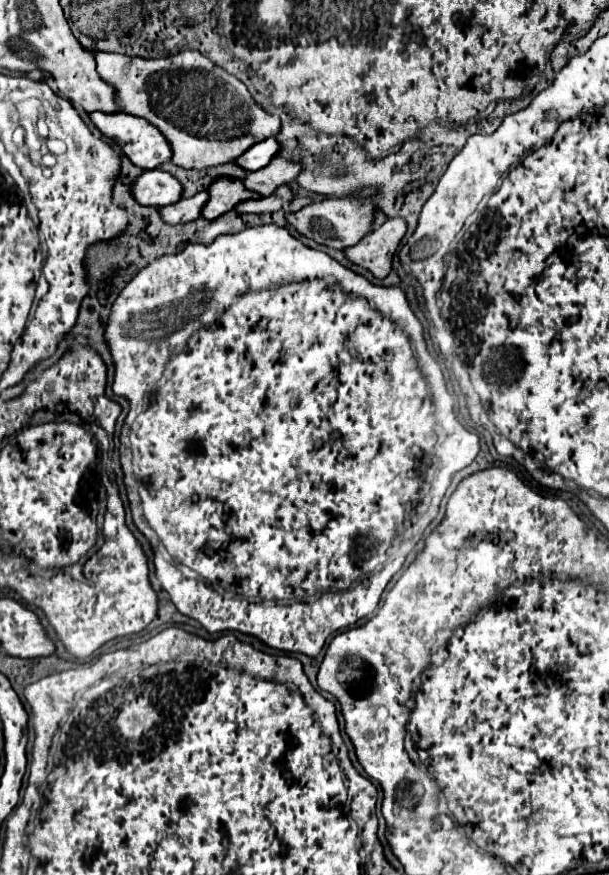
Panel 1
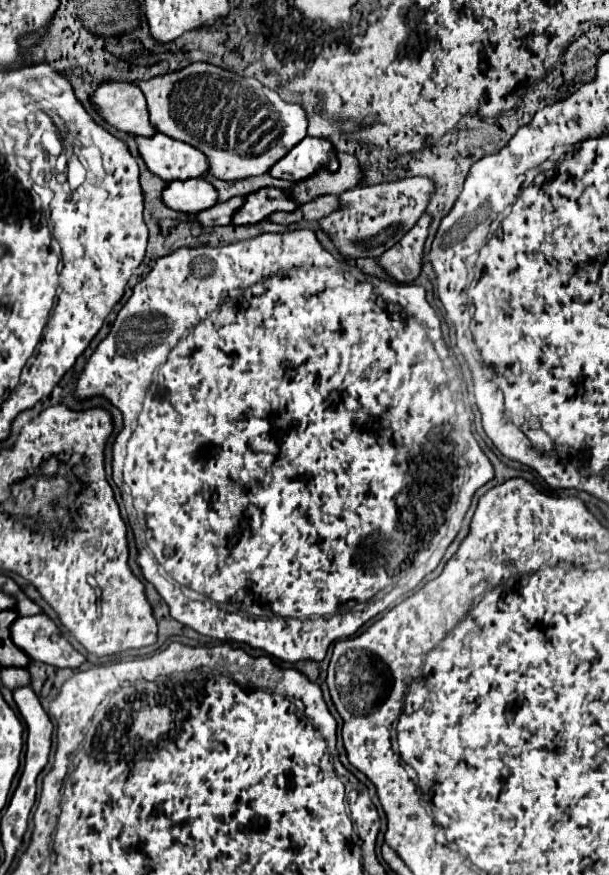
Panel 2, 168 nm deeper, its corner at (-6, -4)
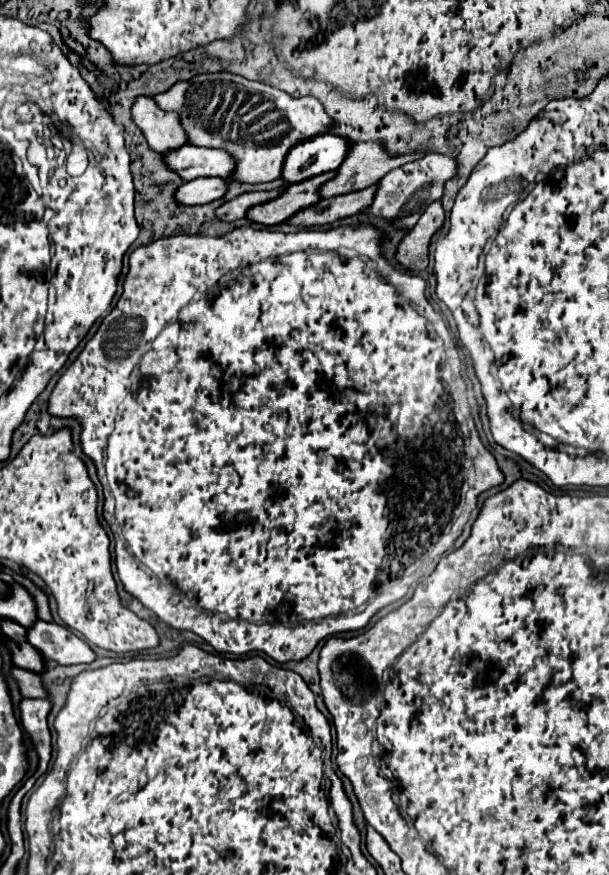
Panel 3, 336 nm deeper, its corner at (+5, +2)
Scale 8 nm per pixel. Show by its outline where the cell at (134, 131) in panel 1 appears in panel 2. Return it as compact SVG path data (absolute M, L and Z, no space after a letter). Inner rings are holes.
M161 132L155 138L135 138L135 142L147 168L165 182L203 178L209 174L207 156L185 142Z

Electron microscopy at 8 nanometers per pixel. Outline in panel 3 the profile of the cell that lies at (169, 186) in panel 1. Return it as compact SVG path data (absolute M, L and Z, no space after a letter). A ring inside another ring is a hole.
M196 178L190 182L180 184L176 188L176 202L178 204L208 204L212 200L222 198L226 192L224 178Z

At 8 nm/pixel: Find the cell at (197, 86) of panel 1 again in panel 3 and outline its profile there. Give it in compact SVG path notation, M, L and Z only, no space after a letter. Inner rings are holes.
M226 70L196 74L186 82L178 80L172 88L152 98L158 108L180 116L184 132L188 132L188 140L192 140L194 146L232 152L232 156L236 156L236 176L230 178L250 184L280 178L280 168L288 148L304 138L324 134L332 124L316 98L292 98L270 84L248 80Z

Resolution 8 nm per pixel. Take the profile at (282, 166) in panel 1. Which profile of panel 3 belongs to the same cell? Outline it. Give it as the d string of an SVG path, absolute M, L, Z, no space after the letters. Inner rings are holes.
M380 142L354 144L352 152L348 152L348 156L344 158L344 164L340 164L340 170L336 170L336 176L320 186L320 198L332 198L374 186L384 174L416 158L420 156L392 158L380 146Z

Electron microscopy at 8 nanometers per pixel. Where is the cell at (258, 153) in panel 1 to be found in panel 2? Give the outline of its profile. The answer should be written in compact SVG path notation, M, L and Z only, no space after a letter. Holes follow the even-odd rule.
M307 136L299 146L295 146L285 158L281 158L273 168L271 176L291 182L301 182L317 174L321 168L327 172L337 172L339 160L335 146L325 138Z

